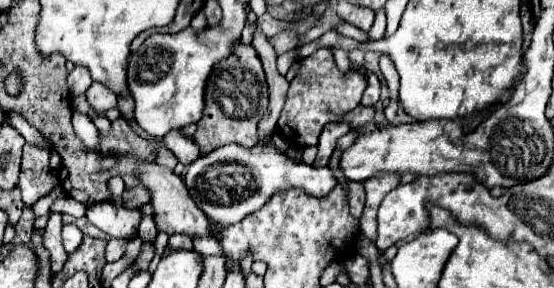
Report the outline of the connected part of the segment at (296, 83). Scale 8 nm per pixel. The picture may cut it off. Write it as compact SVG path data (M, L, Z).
M318 48L314 54L300 60L300 70L290 82L288 98L278 120L278 128L292 144L316 146L322 126L334 122L344 112L354 110L360 104L364 88L366 88L364 68L350 68L348 72L342 72L336 66L332 48Z

